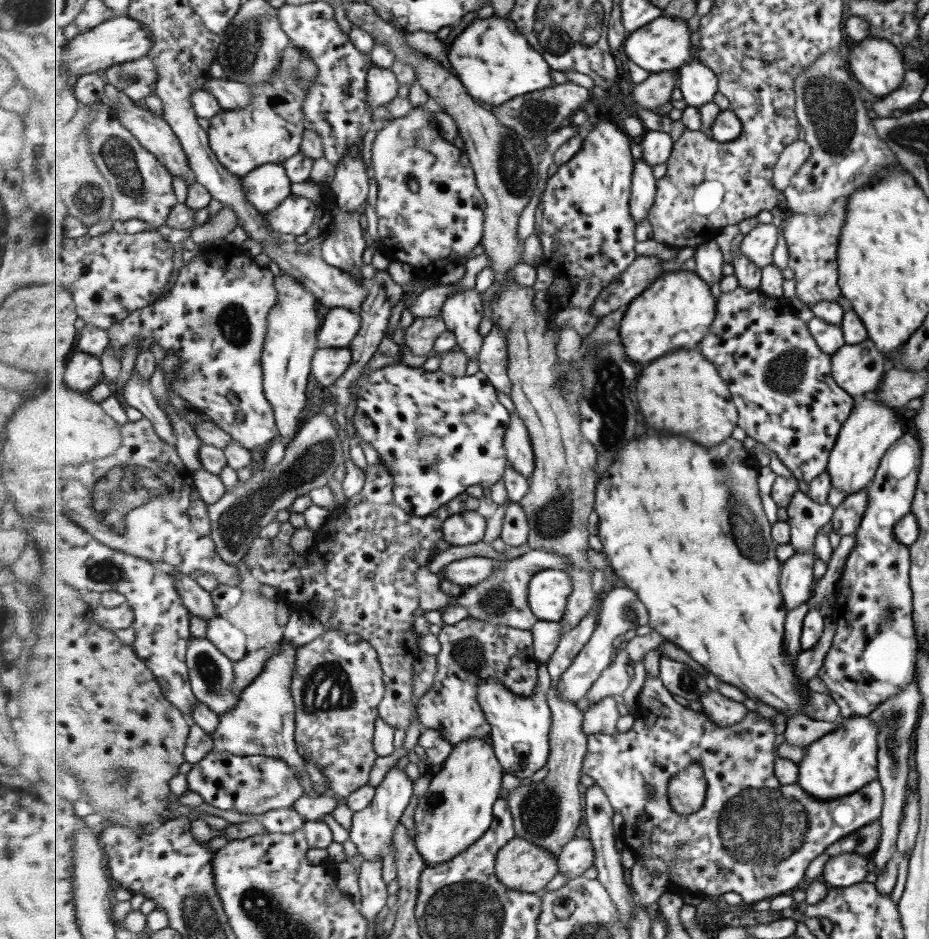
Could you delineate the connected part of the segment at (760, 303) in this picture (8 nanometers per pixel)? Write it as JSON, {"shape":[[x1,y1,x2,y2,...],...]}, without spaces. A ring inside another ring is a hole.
{"shape":[[740,286,733,292,723,292,718,298,718,311,712,330,702,340,701,350,728,381,740,413,738,426,746,435,777,454,785,472,806,484,825,474,828,456,835,446,836,437,844,421,852,413,855,401,832,379,830,355,816,344,807,322,779,310,779,302,763,292,745,290]]}

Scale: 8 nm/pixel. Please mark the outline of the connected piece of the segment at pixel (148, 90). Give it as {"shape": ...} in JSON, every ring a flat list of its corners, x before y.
{"shape":[[149,56,129,63,119,64,106,71,107,82,131,100,141,100,155,93,157,66]]}

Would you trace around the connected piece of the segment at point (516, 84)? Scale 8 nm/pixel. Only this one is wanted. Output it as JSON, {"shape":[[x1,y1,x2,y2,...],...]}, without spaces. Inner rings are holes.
{"shape":[[495,14,488,19,475,18,452,40,449,48,454,74,462,80,472,97,492,107,555,84,551,78,552,66,545,61,544,54,533,48,512,18,501,18]]}

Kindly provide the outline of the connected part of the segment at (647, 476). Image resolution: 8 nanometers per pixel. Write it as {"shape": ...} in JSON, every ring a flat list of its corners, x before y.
{"shape":[[649,432,641,438,635,438,629,446,625,446,625,450,619,454,619,462,613,463,605,475,601,477,596,492,595,510,599,515,598,536,603,550,617,576,625,586,632,588,646,604,650,612,650,628,667,641,686,650,693,660,699,661,721,681,741,688,754,701,759,702,760,700,775,711,786,712,788,720,796,714,805,714,805,706,809,702,809,692,812,690,808,685,803,684,803,680,797,676,798,664,796,660,790,659,784,647,788,608,780,587,783,563,775,554,778,543,773,539,772,524,765,516,761,492,758,495,757,491,759,490,757,478,759,478,760,468,761,464,751,453,751,450,745,450,743,442,739,442,735,438,717,445,713,450,707,450,707,448,703,448,687,438,681,438,681,436]]}

